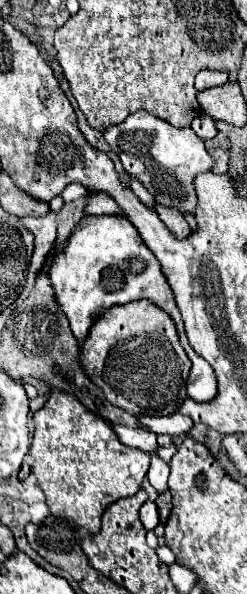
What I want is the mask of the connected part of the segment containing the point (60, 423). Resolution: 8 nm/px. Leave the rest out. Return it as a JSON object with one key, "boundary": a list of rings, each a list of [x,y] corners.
{"boundary":[[[51,391],[45,407],[33,413],[33,423],[35,431],[29,451],[33,457],[31,473],[37,477],[37,485],[47,497],[49,511],[55,517],[73,519],[77,525],[85,527],[91,535],[99,533],[101,515],[105,513],[105,509],[117,499],[129,497],[131,493],[139,491],[147,473],[147,453],[135,453],[135,449],[123,449],[115,433],[111,433],[111,425],[107,425],[107,421],[101,419],[99,415],[85,409],[71,393]]]}

